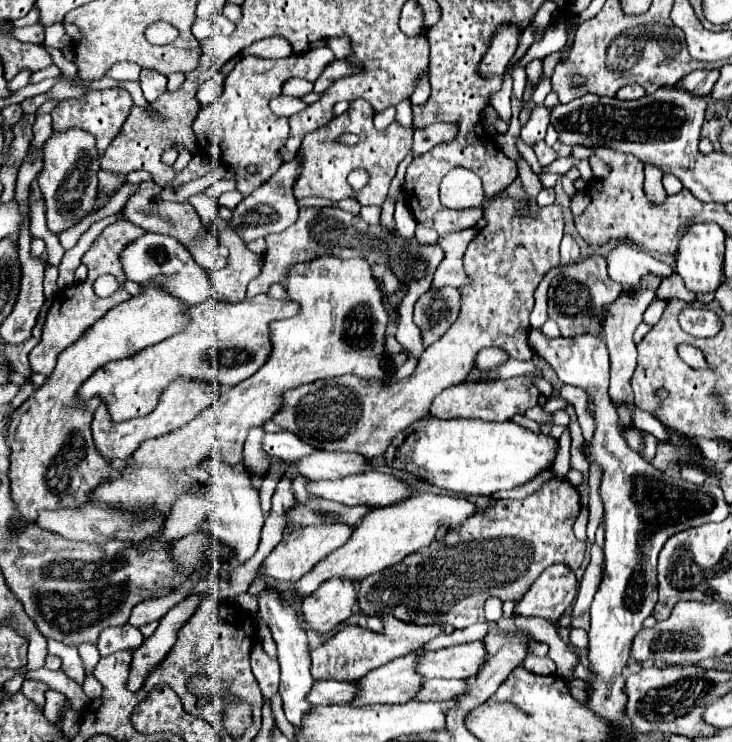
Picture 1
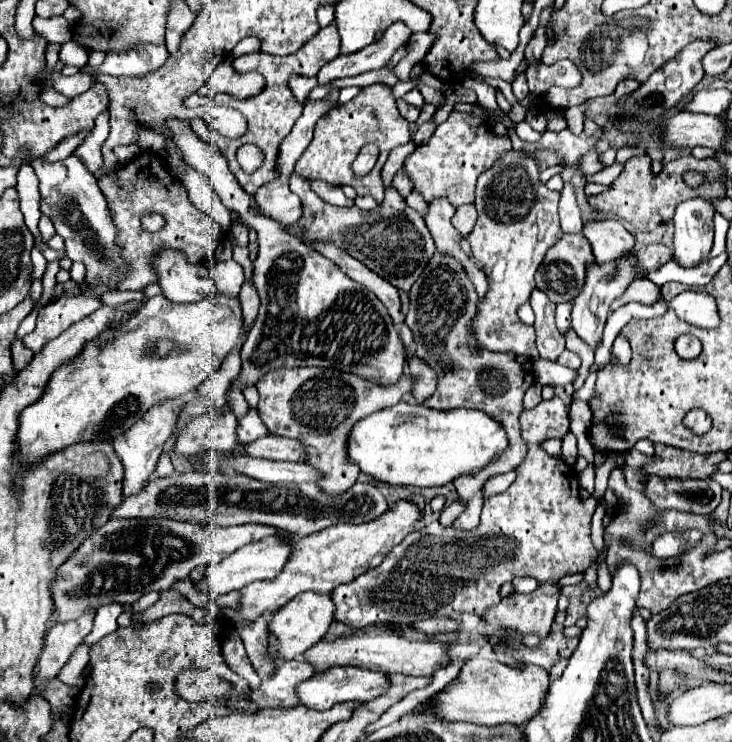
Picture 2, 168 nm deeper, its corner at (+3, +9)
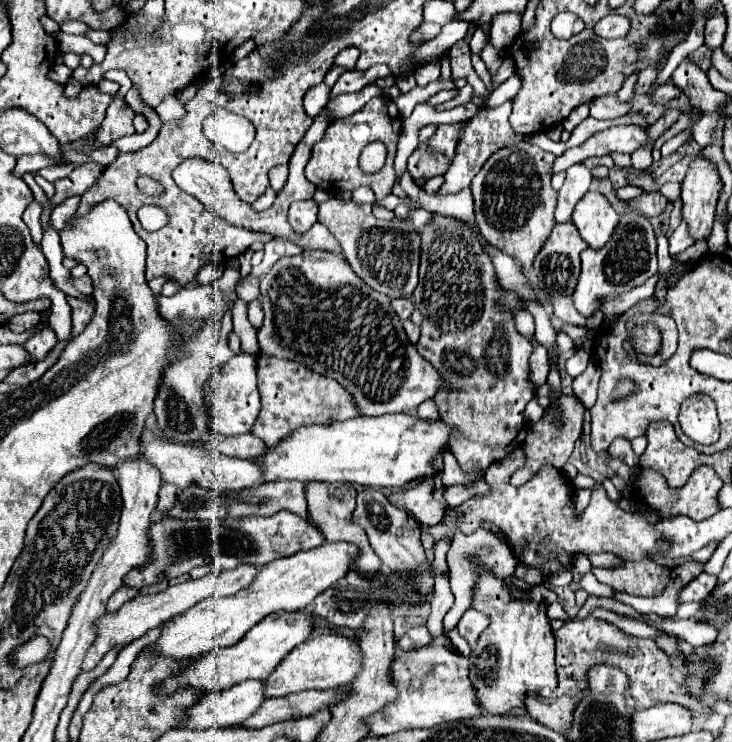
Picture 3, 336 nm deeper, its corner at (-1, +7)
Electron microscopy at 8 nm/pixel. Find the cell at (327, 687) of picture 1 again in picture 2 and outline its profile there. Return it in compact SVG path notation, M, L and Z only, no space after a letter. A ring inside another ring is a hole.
M297 656L289 662L275 666L269 680L261 680L259 688L247 690L247 700L257 708L289 708L297 706L295 686L313 676L313 666L305 662L305 656Z

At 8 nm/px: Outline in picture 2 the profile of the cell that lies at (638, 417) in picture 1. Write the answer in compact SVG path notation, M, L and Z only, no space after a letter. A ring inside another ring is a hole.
M542 358L533 360L532 372L535 381L542 386L573 383L577 377L577 371Z

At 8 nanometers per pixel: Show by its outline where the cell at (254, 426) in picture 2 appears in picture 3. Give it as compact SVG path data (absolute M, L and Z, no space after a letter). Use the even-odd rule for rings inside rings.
M251 354L233 356L213 380L207 384L207 404L209 404L209 428L223 436L239 436L251 432L253 422L259 416L261 400L257 392L257 358Z

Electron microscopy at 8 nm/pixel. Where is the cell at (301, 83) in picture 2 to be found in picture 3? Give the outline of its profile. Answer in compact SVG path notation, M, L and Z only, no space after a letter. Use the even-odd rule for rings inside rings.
M317 84L317 86L313 86L313 88L307 90L305 100L303 100L303 106L305 106L305 112L311 118L315 118L317 112L321 112L321 108L327 104L329 92L331 92L331 88L325 86L325 84Z

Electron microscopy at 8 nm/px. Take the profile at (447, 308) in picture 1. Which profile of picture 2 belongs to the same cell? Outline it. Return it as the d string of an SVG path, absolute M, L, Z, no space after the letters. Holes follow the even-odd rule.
M435 252L429 264L425 266L421 278L413 284L411 292L411 306L405 324L411 328L417 350L415 356L421 358L437 372L437 390L435 394L425 400L425 406L435 410L453 410L453 408L473 408L485 414L491 414L495 422L507 430L509 450L479 470L477 474L461 476L453 480L457 490L457 500L465 504L465 512L461 512L453 520L455 530L471 530L479 524L479 514L483 508L483 484L487 478L495 474L503 474L515 470L521 460L525 458L525 442L521 438L519 428L519 414L523 408L523 394L535 382L531 378L531 360L521 358L517 354L505 352L489 352L477 350L477 342L473 342L473 334L469 334L469 322L473 322L473 314L477 314L477 292L465 268L455 260L441 252Z

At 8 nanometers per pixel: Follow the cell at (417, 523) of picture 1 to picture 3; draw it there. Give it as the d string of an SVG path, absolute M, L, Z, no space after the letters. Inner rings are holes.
M325 542L317 548L301 550L293 556L273 560L261 568L253 584L227 598L207 598L201 604L189 608L189 612L165 622L161 638L149 648L163 652L165 656L177 658L197 658L203 652L213 650L215 646L225 648L237 644L257 622L265 616L285 610L303 610L307 608L321 592L333 586L337 580L351 570L351 562L361 554L357 544L347 542Z

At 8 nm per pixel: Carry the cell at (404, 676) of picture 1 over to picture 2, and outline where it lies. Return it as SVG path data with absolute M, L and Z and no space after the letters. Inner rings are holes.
M337 666L325 674L317 674L309 680L301 682L301 686L297 686L297 698L299 698L301 706L307 706L311 710L329 710L331 706L335 706L339 702L373 700L373 698L381 696L387 688L389 688L389 680L381 672L371 672L371 670L361 670L361 668L351 668L351 666L343 666L343 668Z

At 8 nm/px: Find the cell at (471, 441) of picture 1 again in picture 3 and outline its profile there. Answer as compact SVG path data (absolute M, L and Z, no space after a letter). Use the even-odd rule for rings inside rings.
M385 414L385 416L357 416L357 418L351 418L351 420L345 420L345 422L335 422L331 426L305 426L305 428L299 428L297 432L293 432L291 436L287 436L281 444L277 444L275 448L271 448L271 452L267 452L265 456L259 458L259 462L263 464L263 470L265 470L265 480L267 482L275 482L275 480L301 480L303 484L307 482L313 482L313 480L319 480L319 482L349 482L349 484L361 484L361 486L371 486L371 488L403 488L415 480L425 480L425 478L435 478L439 474L439 470L435 468L435 458L439 454L443 454L449 446L449 440L451 440L451 434L455 432L455 428L451 428L449 424L445 424L443 420L423 420L415 414Z

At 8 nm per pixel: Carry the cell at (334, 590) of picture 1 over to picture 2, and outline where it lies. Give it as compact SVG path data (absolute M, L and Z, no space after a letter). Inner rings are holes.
M315 592L299 594L297 598L281 606L273 616L273 620L267 624L267 632L269 632L267 656L273 662L279 662L279 660L297 658L297 654L303 654L309 646L317 644L325 636L329 624L333 622L333 610L335 606L331 602L331 594L315 594Z

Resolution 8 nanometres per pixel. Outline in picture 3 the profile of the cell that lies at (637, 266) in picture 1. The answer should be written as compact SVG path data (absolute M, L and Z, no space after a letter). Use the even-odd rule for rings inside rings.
M587 192L575 206L573 224L593 250L601 250L617 230L619 216L603 194Z

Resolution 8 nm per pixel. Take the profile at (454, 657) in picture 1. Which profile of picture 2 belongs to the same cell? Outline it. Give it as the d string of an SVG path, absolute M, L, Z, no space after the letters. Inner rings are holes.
M397 634L379 636L337 636L333 640L321 640L305 652L305 660L317 674L333 666L357 666L363 670L377 670L383 674L407 674L407 676L431 676L437 668L447 664L443 644L437 640L407 640Z

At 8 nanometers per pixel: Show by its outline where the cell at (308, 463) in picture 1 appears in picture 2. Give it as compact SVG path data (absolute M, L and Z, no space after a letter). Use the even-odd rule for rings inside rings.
M265 436L259 440L253 440L245 444L245 454L253 458L267 458L267 460L287 460L287 462L299 462L305 452L303 446L291 438L281 436Z

